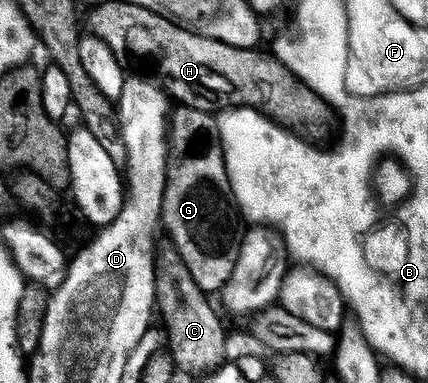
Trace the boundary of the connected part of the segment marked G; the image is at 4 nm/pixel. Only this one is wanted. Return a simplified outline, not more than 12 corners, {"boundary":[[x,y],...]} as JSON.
{"boundary":[[169,121],[160,224],[207,294],[236,257],[217,122]]}

